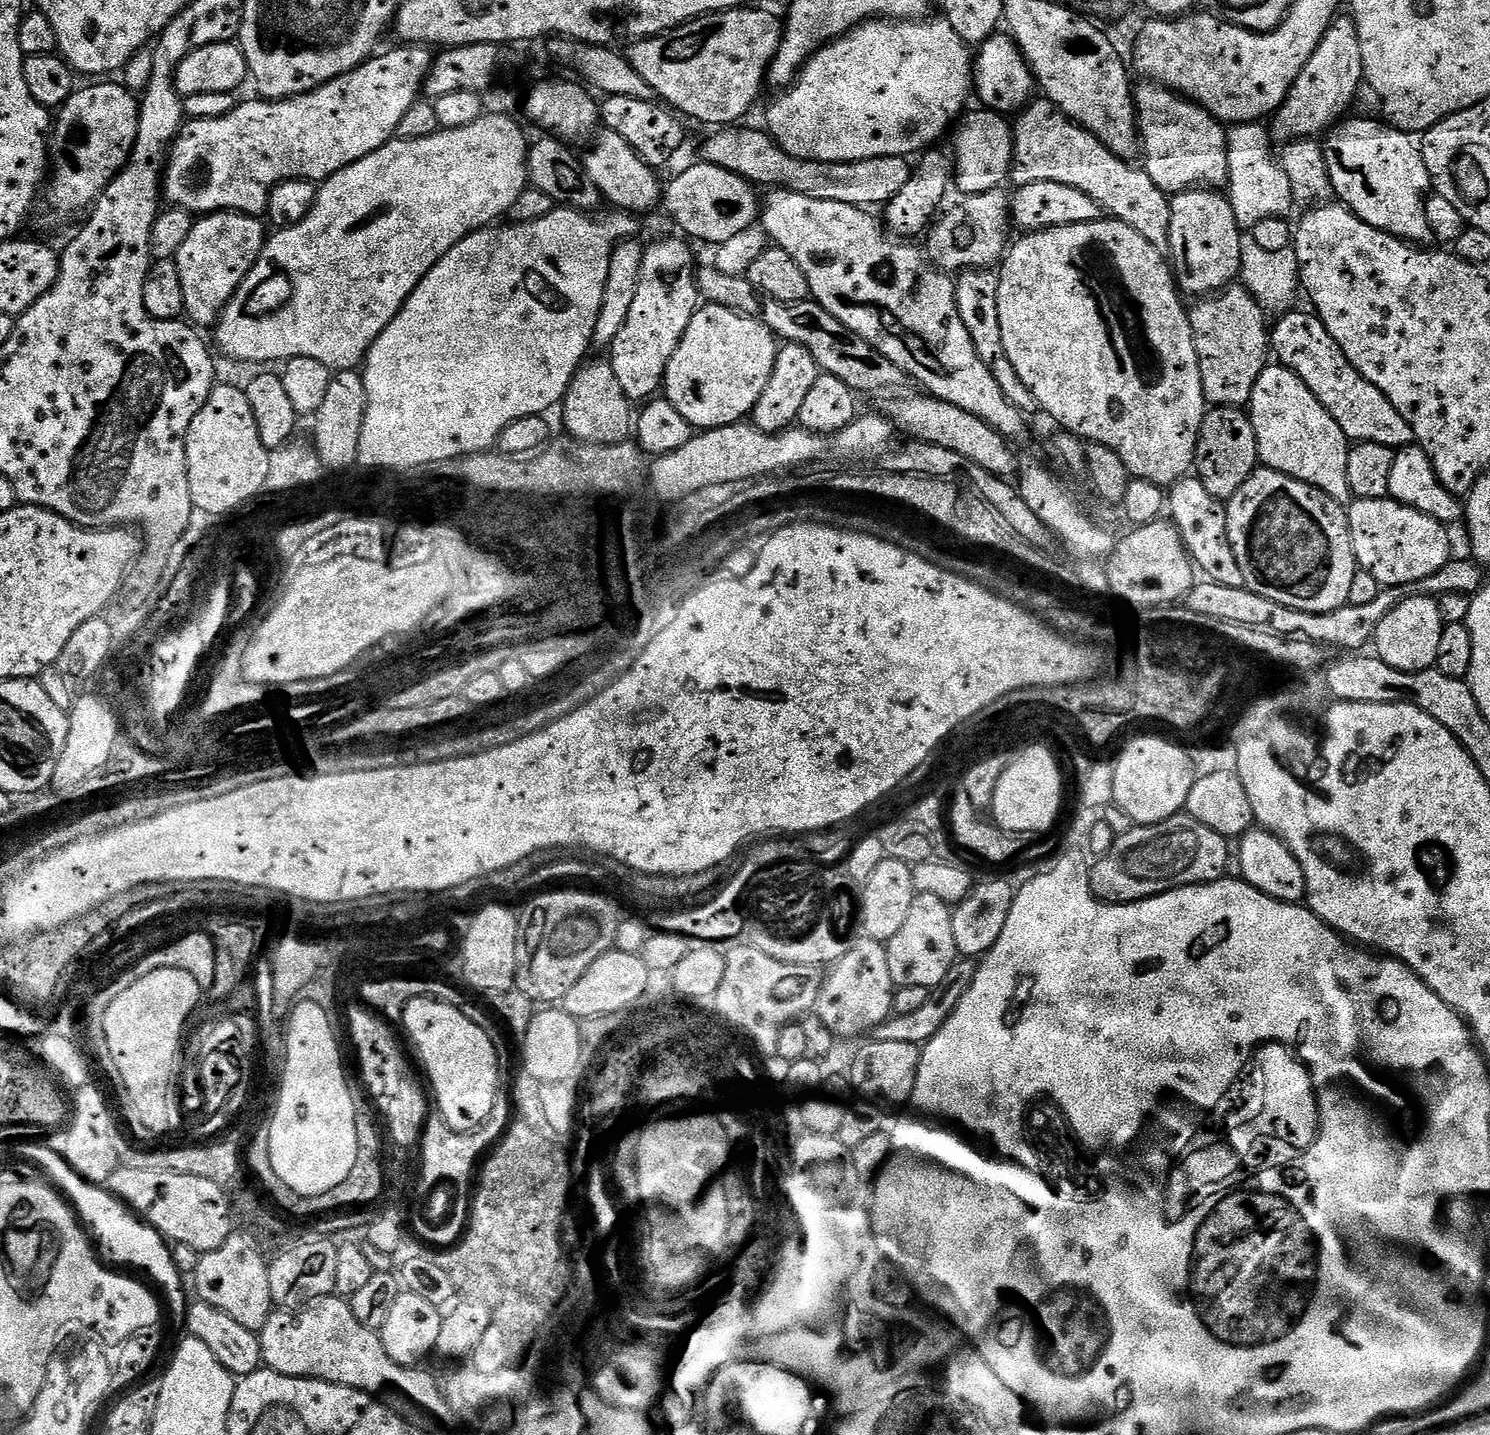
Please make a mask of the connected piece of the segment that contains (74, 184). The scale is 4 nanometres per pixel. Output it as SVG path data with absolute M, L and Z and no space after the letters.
M92 82L89 83L92 84L89 88L77 87L72 97L55 113L54 123L47 137L50 175L34 205L34 216L48 228L60 228L63 224L70 223L80 211L83 213L91 209L109 182L123 170L132 157L140 121L140 100L123 83L108 83L112 82Z

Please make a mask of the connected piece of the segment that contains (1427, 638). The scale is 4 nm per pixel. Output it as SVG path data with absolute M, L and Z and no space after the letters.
M1409 594L1382 622L1378 622L1374 637L1375 655L1379 656L1386 666L1403 672L1421 672L1435 668L1438 658L1438 645L1444 629L1444 616L1440 612L1439 599L1423 594Z

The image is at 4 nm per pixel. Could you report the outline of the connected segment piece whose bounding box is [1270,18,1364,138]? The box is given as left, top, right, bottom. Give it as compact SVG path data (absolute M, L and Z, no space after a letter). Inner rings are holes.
M1337 18L1326 30L1310 62L1306 62L1306 66L1292 83L1292 89L1284 103L1276 109L1276 121L1270 125L1271 131L1276 136L1288 135L1288 138L1316 138L1327 133L1351 106L1356 91L1362 88L1363 78L1362 50L1358 46L1356 22L1351 18Z

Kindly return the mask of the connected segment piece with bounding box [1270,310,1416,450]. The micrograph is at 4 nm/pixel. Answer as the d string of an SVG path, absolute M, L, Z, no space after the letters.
M1288 310L1279 317L1277 324L1270 328L1270 348L1281 365L1289 368L1322 402L1322 406L1338 422L1338 426L1344 431L1344 435L1352 442L1378 442L1378 446L1390 446L1393 450L1399 450L1415 441L1416 435L1394 410L1390 398L1378 390L1369 382L1359 370L1342 354L1338 342L1330 338L1326 326L1320 321L1319 316L1308 312L1296 312Z

